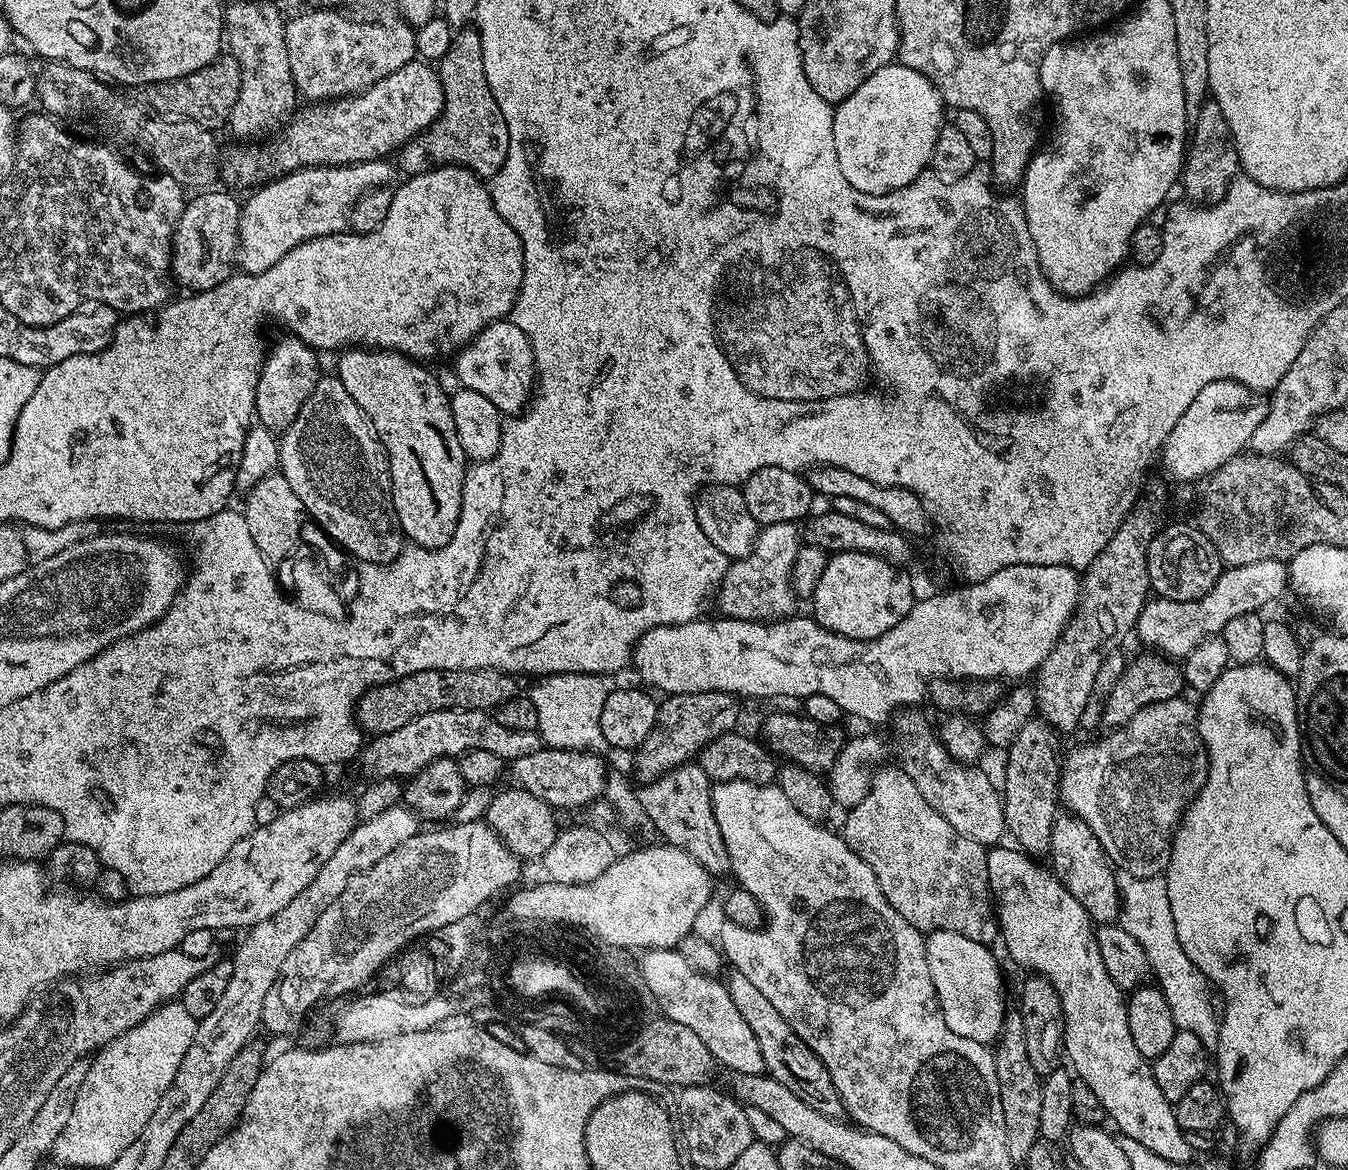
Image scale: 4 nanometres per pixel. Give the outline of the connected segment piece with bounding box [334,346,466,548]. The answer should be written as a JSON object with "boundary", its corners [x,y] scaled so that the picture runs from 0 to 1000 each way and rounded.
{"boundary":[[[262,296],[251,302],[252,309],[248,315],[249,321],[252,322],[254,330],[257,330],[257,337],[260,337],[260,340],[263,340],[263,344],[266,344],[266,347],[272,356],[273,360],[276,362],[276,366],[281,374],[282,379],[285,383],[285,387],[288,389],[288,401],[291,406],[291,428],[292,429],[292,436],[294,442],[297,447],[297,454],[306,465],[312,465],[314,468],[327,468],[331,467],[331,463],[334,463],[334,460],[337,456],[337,453],[340,450],[340,443],[343,436],[343,415],[344,415],[344,405],[346,403],[346,391],[343,385],[343,378],[340,378],[340,368],[337,368],[337,357],[334,350],[334,338],[326,329],[326,325],[320,318],[315,315],[314,310],[309,309],[305,304],[299,304],[297,301],[290,299],[277,299],[269,296]]]}

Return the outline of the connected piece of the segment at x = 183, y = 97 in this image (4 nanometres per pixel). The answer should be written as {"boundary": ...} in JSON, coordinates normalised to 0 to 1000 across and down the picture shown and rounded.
{"boundary":[[[164,46],[159,53],[150,56],[150,60],[144,60],[144,63],[109,73],[108,88],[122,99],[141,101],[141,104],[147,104],[147,108],[161,111],[160,109],[165,109],[165,106],[167,109],[171,103],[179,74],[180,63],[177,53],[171,46]]]}

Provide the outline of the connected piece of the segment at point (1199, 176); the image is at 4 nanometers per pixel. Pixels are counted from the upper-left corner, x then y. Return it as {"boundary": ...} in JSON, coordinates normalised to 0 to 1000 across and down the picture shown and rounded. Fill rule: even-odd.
{"boundary":[[[894,87],[886,93],[883,106],[883,122],[880,126],[877,144],[877,161],[882,172],[887,176],[898,176],[910,168],[911,161],[921,146],[917,123],[912,108],[901,87]]]}

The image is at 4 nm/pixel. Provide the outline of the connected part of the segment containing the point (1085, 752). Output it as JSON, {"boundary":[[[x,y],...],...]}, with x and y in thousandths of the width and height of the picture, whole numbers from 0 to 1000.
{"boundary":[[[875,594],[856,600],[844,607],[844,610],[835,619],[819,627],[822,629],[811,636],[804,636],[789,647],[786,686],[789,690],[790,687],[795,697],[803,699],[803,703],[812,709],[812,716],[815,716],[823,736],[830,744],[842,749],[860,749],[866,743],[872,707],[896,664],[896,642],[893,640],[890,626],[887,623],[889,605],[886,601],[878,597]]]}

